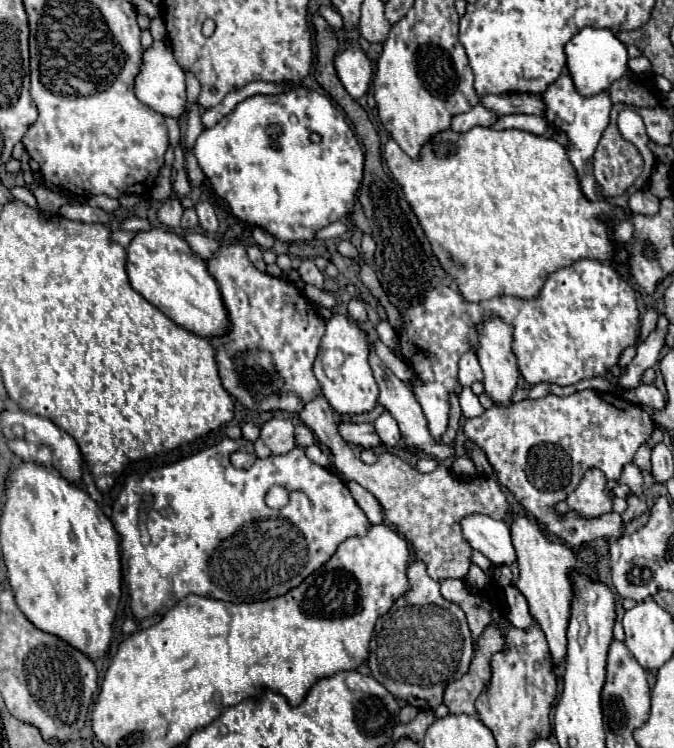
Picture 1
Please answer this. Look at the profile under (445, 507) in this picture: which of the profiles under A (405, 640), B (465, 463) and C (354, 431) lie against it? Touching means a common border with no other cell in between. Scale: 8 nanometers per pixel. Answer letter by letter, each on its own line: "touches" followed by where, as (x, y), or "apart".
A: touches (426, 570)
B: touches (458, 476)
C: touches (340, 434)

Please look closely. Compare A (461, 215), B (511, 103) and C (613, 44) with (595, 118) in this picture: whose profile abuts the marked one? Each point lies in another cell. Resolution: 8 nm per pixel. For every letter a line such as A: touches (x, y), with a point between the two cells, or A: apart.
A: touches (578, 179)
B: touches (545, 105)
C: touches (576, 89)

